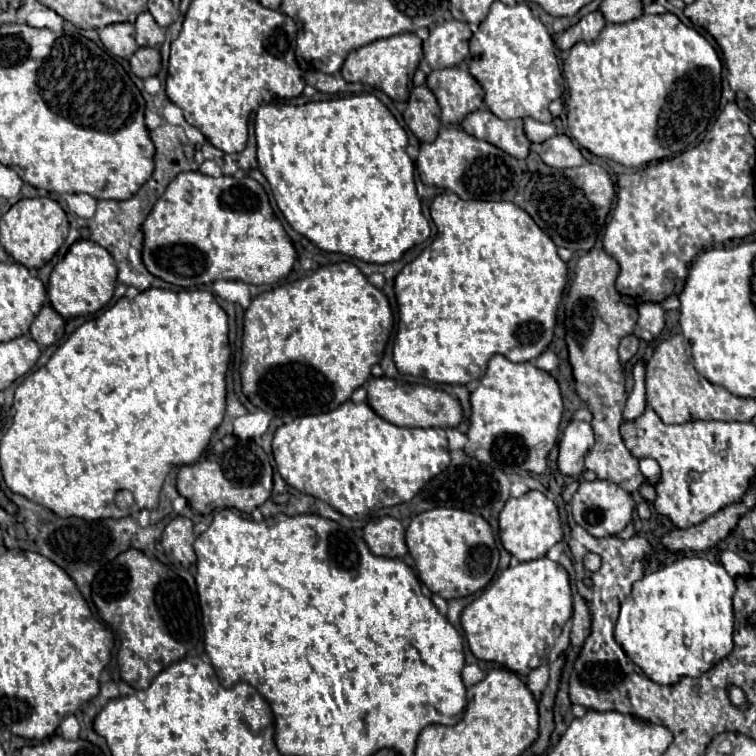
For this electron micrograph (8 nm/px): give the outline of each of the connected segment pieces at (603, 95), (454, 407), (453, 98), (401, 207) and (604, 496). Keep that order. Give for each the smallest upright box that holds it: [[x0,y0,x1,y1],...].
[[564,12,722,168],[366,378,462,428],[426,66,484,124],[254,94,430,264],[570,480,636,538]]

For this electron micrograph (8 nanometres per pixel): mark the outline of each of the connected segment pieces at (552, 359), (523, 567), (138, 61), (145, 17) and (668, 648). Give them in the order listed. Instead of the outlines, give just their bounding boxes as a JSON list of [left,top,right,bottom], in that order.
[[534,350,558,372],[460,558,572,676],[130,48,160,78],[136,12,164,46],[614,558,736,686]]

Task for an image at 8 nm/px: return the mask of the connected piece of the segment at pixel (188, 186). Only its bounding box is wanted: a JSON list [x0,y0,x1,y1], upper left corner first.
[142,172,296,288]

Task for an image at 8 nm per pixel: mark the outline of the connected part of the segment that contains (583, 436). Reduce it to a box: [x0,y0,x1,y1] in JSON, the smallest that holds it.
[558,420,594,476]

